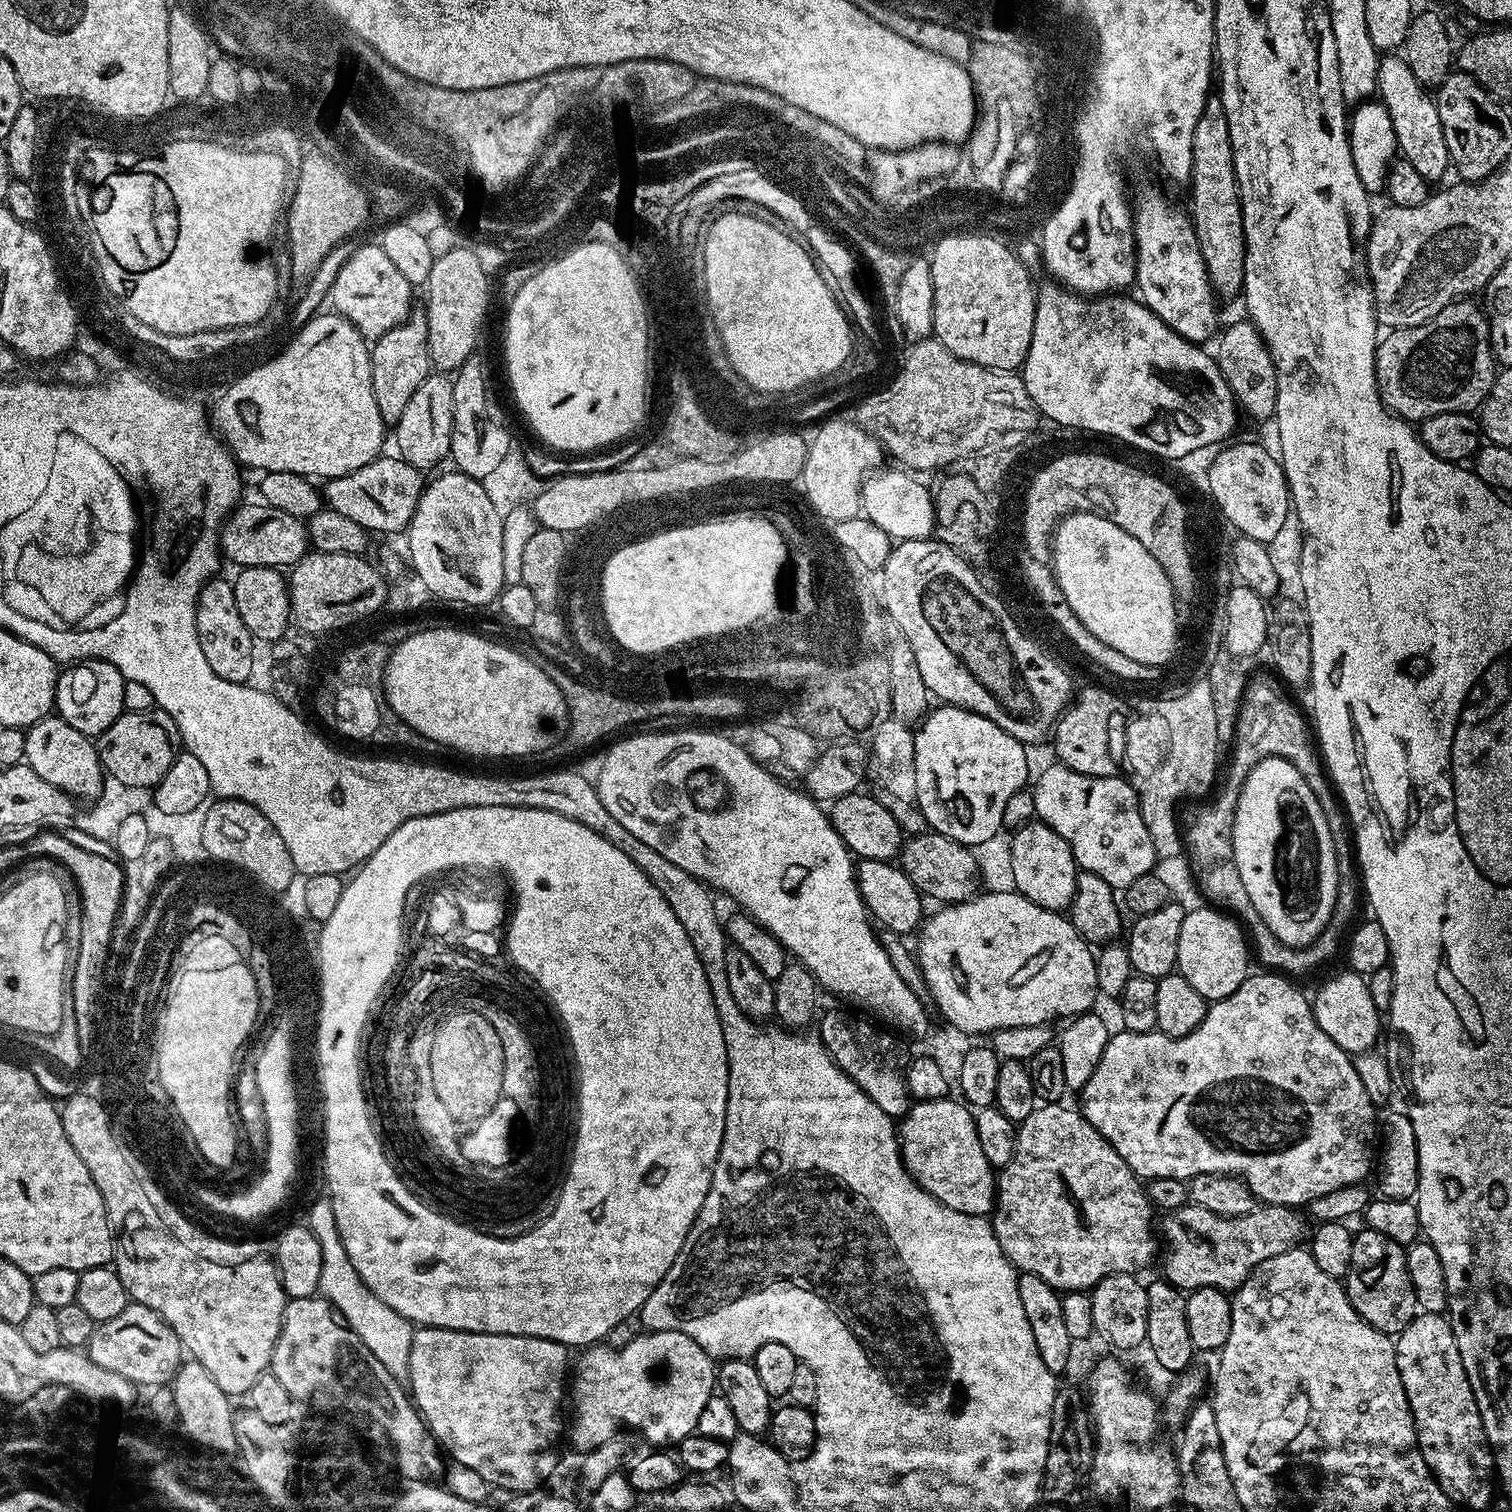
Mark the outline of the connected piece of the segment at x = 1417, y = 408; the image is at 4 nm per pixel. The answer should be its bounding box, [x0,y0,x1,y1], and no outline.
[1376,298,1498,422]

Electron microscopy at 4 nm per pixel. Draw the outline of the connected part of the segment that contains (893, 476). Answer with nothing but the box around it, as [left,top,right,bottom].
[860,470,936,541]

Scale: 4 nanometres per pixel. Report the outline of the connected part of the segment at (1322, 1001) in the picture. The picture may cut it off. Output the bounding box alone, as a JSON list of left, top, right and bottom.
[1311,971,1382,1054]

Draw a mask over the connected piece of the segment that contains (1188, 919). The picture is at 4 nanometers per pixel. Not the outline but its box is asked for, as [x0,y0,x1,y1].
[1176,906,1250,1002]

